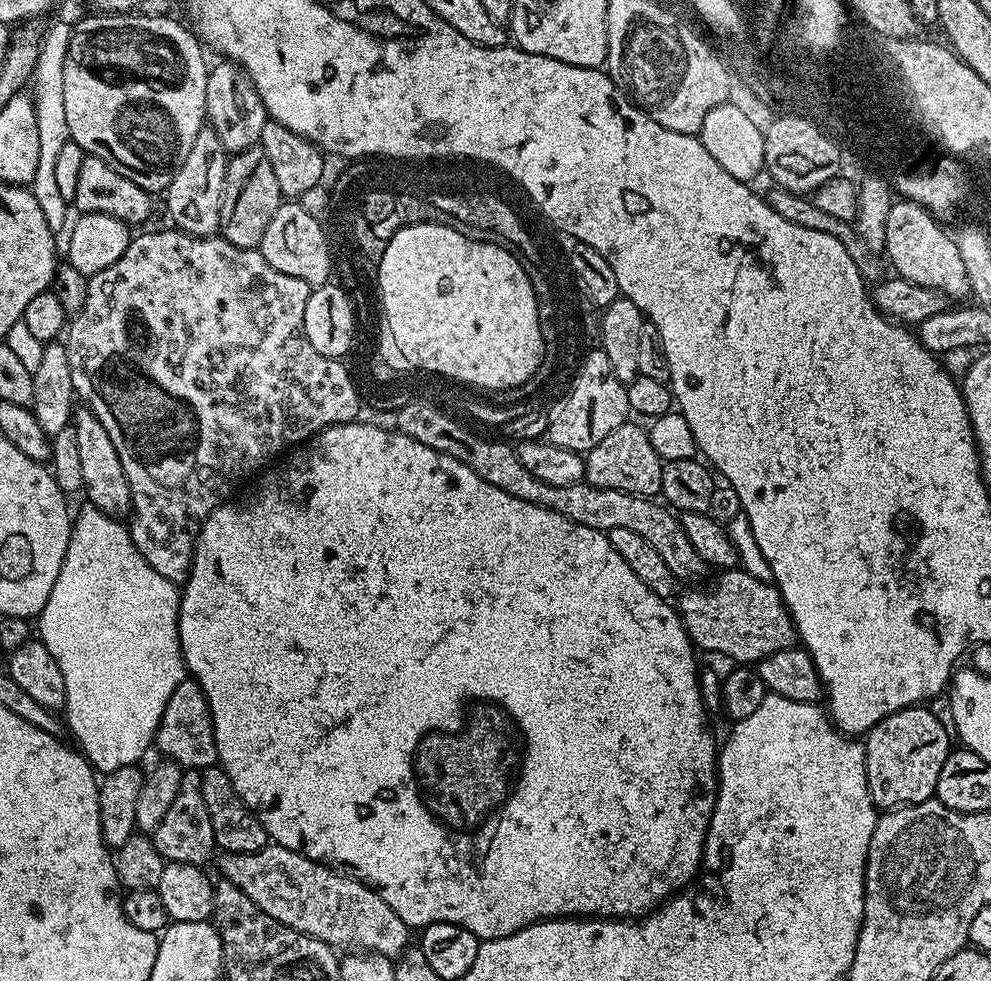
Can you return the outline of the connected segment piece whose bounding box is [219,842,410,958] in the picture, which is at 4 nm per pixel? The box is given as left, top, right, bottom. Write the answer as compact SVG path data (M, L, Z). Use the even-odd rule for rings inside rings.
M271 842L257 852L230 852L219 858L219 875L223 879L238 886L238 890L242 890L242 894L246 894L246 898L267 916L296 932L313 936L336 950L348 948L344 950L359 950L387 958L399 957L409 947L408 925L386 906L386 902L382 902L373 888L351 875L307 860L301 852L286 850Z

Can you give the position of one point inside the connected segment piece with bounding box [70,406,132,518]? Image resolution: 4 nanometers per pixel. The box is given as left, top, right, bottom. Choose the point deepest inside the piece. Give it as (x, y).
(104, 480)

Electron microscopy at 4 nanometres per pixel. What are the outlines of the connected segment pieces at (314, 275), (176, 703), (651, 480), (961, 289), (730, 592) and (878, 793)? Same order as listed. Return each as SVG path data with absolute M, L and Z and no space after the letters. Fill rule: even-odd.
M299 202L281 203L278 214L270 218L266 232L262 234L259 250L275 272L290 274L290 278L302 278L302 282L310 286L325 283L334 272L333 251L325 227L317 217L306 214Z
M185 678L180 685L170 694L170 702L166 702L166 710L162 710L160 725L156 730L154 739L155 751L160 751L161 757L167 758L173 764L179 764L184 770L203 770L217 763L216 743L212 734L212 715L208 709L208 703L204 697L204 691L196 685L195 680Z
M625 422L618 430L610 430L598 446L594 446L584 456L584 480L593 488L622 490L631 496L655 497L662 486L662 470L665 461L650 446L650 438L643 427Z
M897 199L886 218L886 242L884 252L896 267L895 275L918 286L943 292L949 298L968 296L971 293L965 263L959 253L955 239L944 233L945 225L926 209L912 201Z
M739 567L730 568L719 573L720 576L709 588L692 588L684 597L679 597L678 611L684 629L697 649L705 648L708 652L717 652L728 660L736 660L737 665L752 666L778 650L786 650L797 643L796 628L792 624L786 606L780 600L780 592L775 584L754 578L749 572Z
M931 707L898 710L866 734L863 746L868 794L877 809L891 810L935 797L938 774L942 774L942 762L946 762L950 751L949 729L946 724L944 729L943 722L928 708Z

